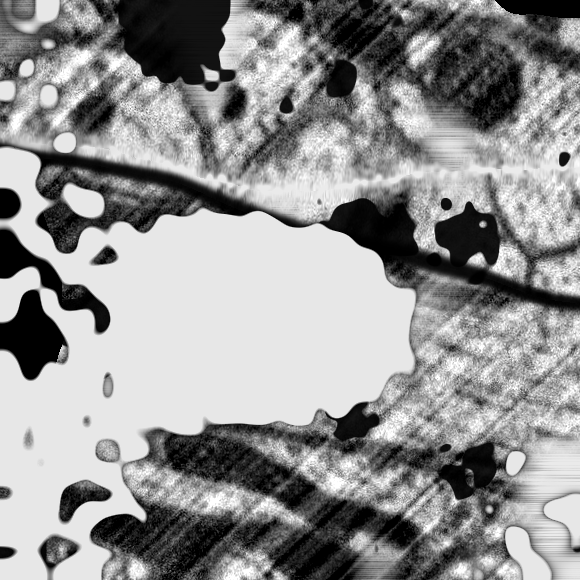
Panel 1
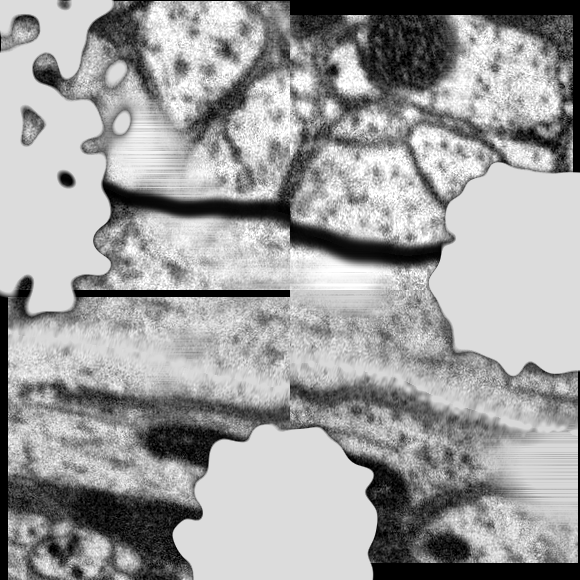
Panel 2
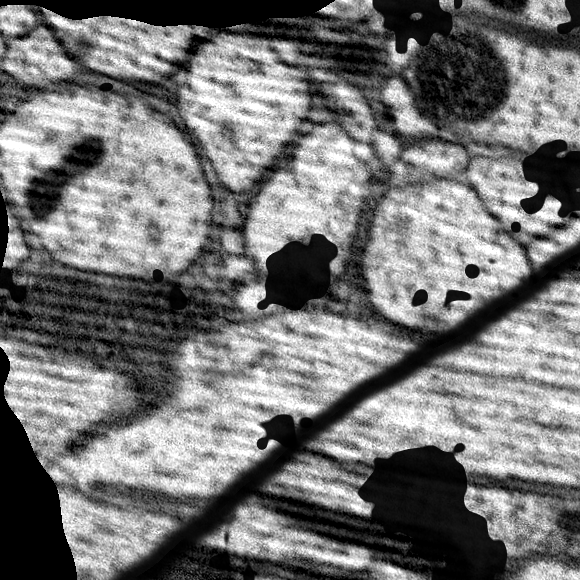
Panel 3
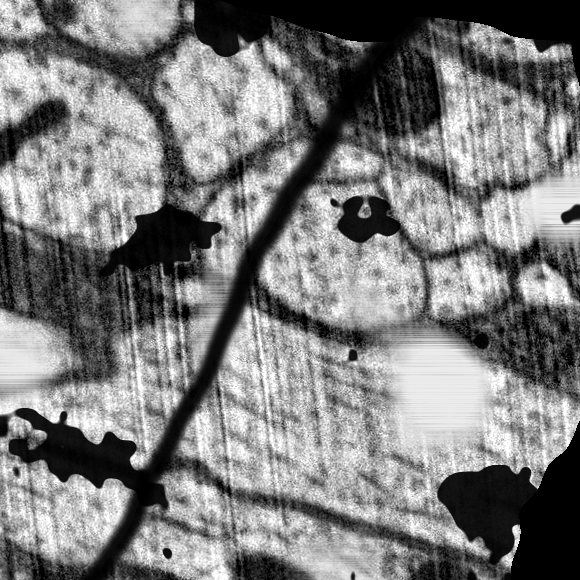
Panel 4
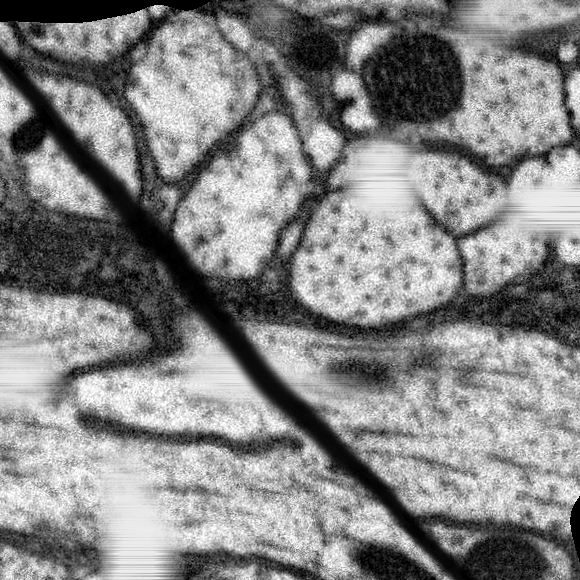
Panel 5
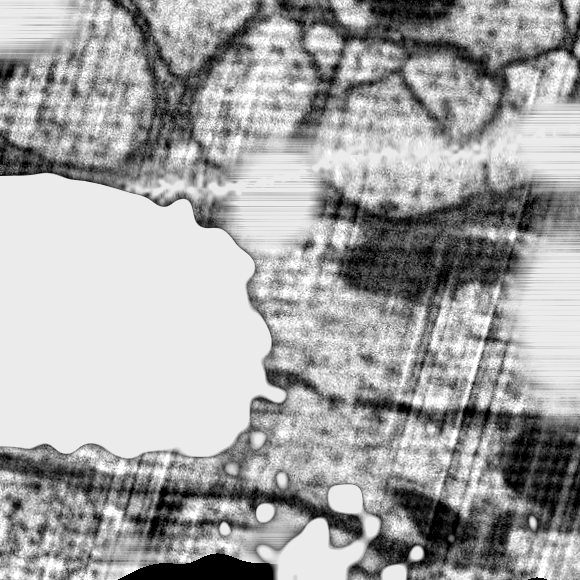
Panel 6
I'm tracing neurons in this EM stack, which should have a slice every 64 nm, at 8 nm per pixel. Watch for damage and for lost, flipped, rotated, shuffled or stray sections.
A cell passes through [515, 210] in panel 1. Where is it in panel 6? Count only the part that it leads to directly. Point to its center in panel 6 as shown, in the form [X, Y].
[461, 98]

